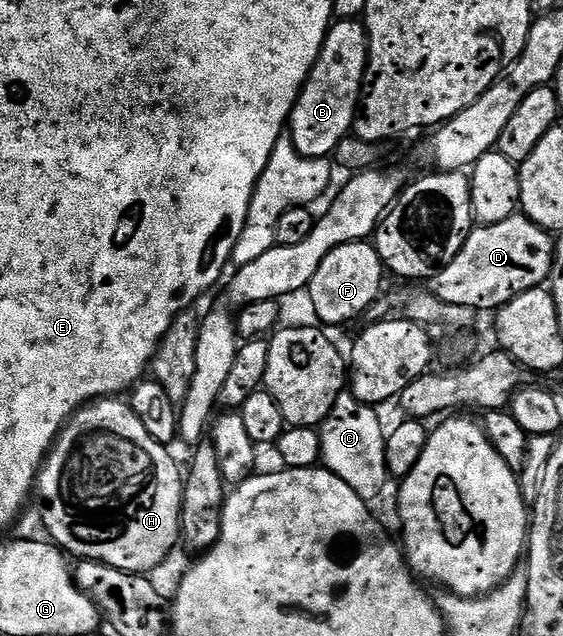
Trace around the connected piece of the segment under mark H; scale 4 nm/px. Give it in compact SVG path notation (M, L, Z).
M119 397L98 398L86 406L80 407L71 418L64 424L63 430L56 436L56 441L52 444L52 449L48 451L48 457L40 465L40 473L36 475L36 485L34 487L34 498L40 501L40 518L44 521L44 526L48 529L47 537L55 545L69 555L77 554L75 557L89 562L101 562L110 568L125 570L128 574L147 575L148 570L156 570L168 558L168 553L175 546L178 546L180 537L180 509L184 499L184 478L182 470L176 467L174 459L168 455L169 447L165 443L154 440L150 432L146 432L146 427L142 425L142 420L134 416L131 405Z

